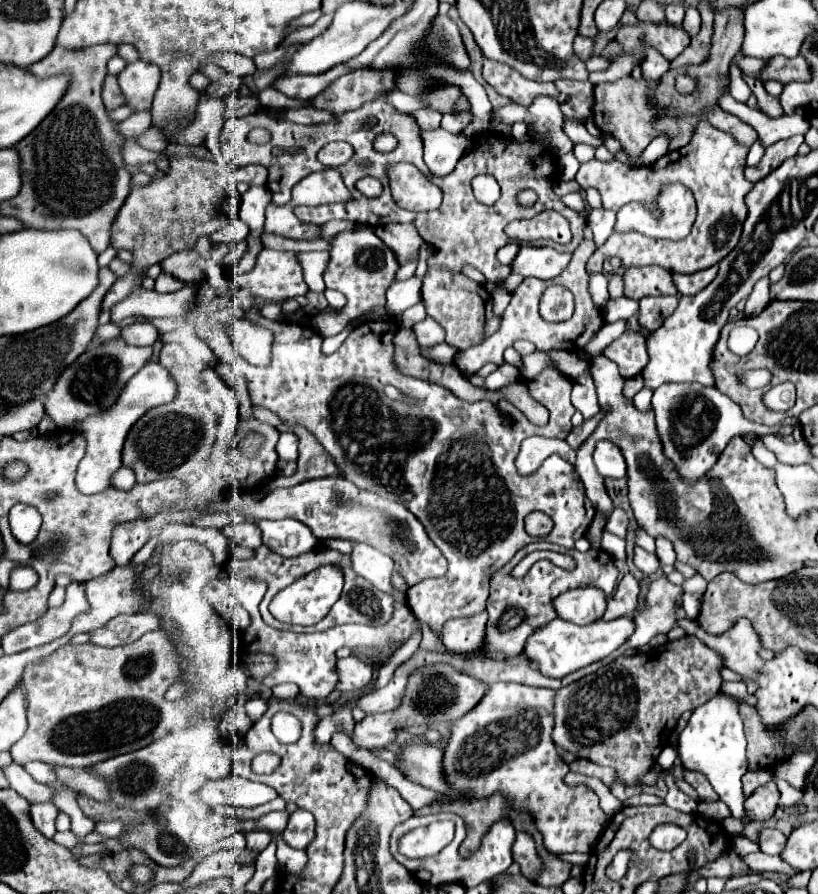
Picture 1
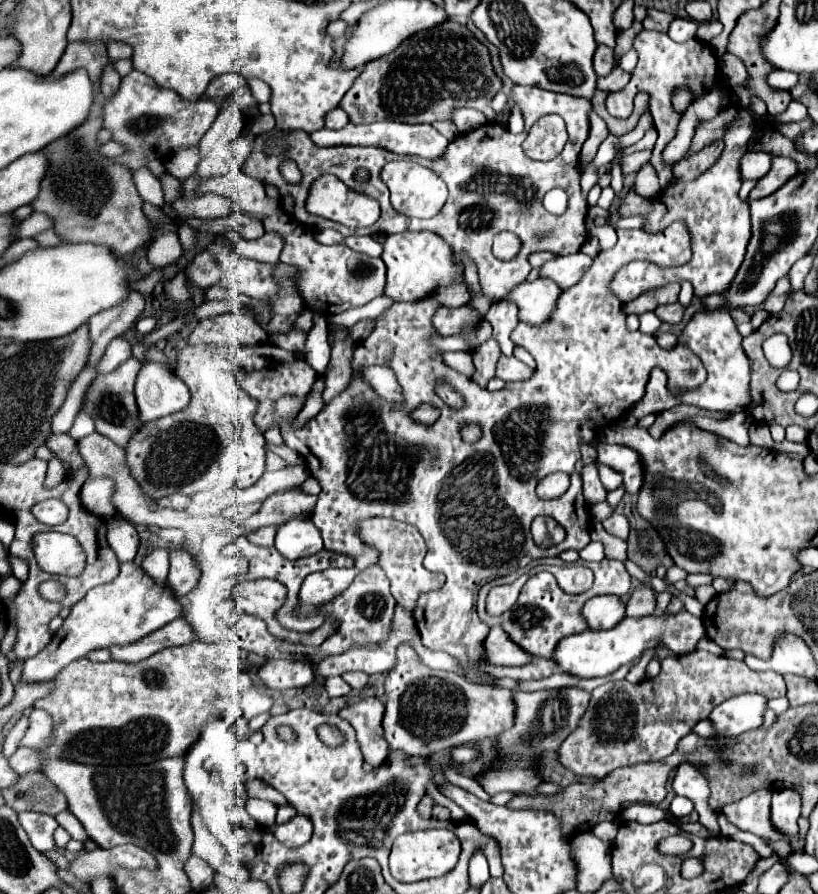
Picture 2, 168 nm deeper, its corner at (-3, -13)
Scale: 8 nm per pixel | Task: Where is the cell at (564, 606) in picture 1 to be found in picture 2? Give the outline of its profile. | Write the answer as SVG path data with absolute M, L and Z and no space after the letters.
M599 595L585 603L583 615L591 629L611 629L625 617L625 603L617 595Z

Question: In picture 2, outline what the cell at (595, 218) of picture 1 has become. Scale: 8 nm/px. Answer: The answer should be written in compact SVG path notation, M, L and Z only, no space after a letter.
M637 215L637 217L623 217L615 224L617 229L643 229L643 226L645 225L645 217L639 217L639 215Z

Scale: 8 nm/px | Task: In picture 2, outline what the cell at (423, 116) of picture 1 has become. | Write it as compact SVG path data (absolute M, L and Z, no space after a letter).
M439 121L439 123L435 123L433 127L435 127L441 135L445 135L449 141L453 141L453 139L459 135L459 131L457 131L457 127L455 127L453 121Z

